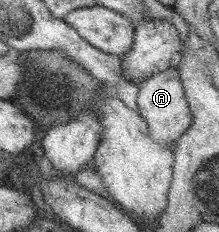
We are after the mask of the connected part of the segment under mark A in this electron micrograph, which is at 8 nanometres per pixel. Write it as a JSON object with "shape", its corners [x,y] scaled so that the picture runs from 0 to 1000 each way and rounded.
{"shape":[[[813,289],[731,306],[635,362],[630,487],[671,526],[680,582],[753,625],[795,621],[877,543],[881,509]]]}

